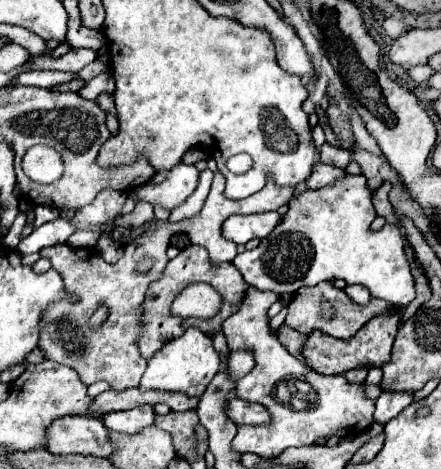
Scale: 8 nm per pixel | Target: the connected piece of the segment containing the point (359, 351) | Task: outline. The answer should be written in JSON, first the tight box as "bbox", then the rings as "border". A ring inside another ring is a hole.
{"bbox":[302,306,404,374],"border":[[[396,306],[394,310],[390,310],[386,314],[374,316],[356,332],[356,336],[352,336],[352,340],[338,340],[338,338],[332,338],[328,334],[322,334],[322,332],[310,332],[306,336],[306,344],[302,348],[302,356],[304,356],[306,366],[310,366],[312,370],[316,370],[320,374],[344,374],[348,370],[362,368],[362,366],[374,368],[374,366],[386,364],[390,360],[394,336],[400,328],[402,310],[404,308]]]}

